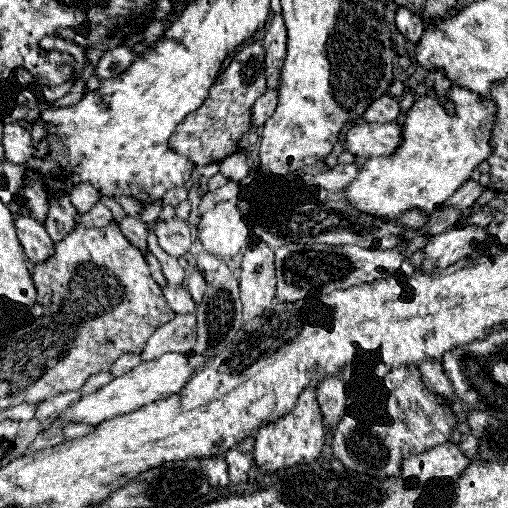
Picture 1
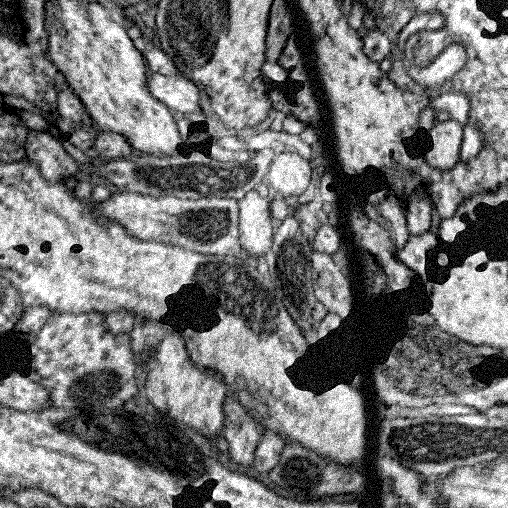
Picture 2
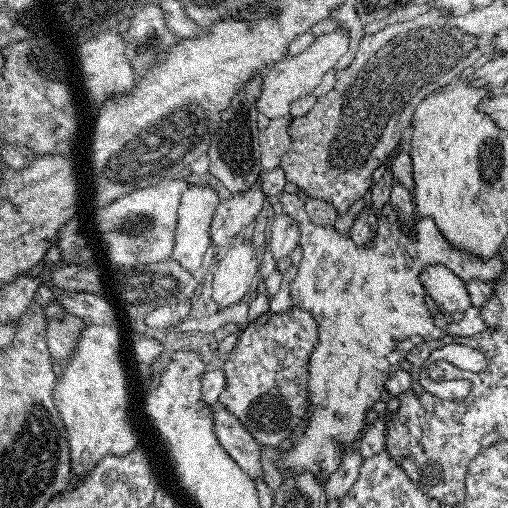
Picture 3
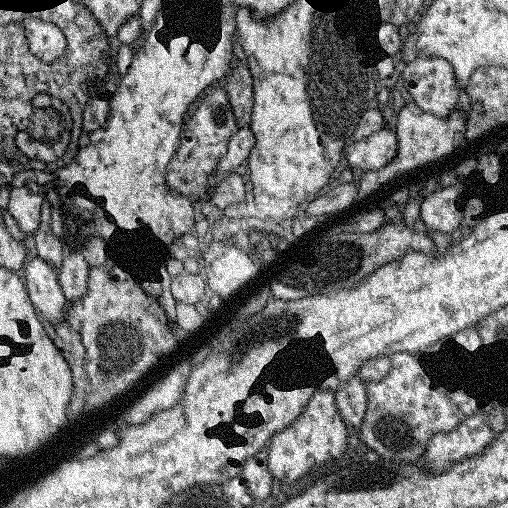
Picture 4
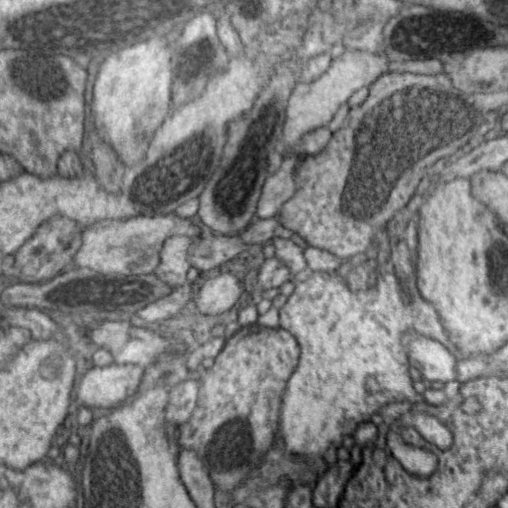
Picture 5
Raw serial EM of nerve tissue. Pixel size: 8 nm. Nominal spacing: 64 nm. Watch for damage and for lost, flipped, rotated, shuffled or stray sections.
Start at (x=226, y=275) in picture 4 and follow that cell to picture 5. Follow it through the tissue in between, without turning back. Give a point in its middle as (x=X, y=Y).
(x=216, y=297)

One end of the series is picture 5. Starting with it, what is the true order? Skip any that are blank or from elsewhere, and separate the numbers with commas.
5, 3, 2, 1, 4

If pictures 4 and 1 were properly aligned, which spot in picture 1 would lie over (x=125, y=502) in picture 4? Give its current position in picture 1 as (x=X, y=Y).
(x=73, y=487)

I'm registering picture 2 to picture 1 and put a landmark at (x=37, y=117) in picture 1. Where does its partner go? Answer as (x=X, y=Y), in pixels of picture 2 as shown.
(x=429, y=106)

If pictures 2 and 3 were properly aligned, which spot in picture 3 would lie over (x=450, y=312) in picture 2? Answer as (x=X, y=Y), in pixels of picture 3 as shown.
(x=424, y=116)

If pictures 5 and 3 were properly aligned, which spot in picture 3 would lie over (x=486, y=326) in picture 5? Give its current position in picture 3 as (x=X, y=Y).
(x=480, y=230)

